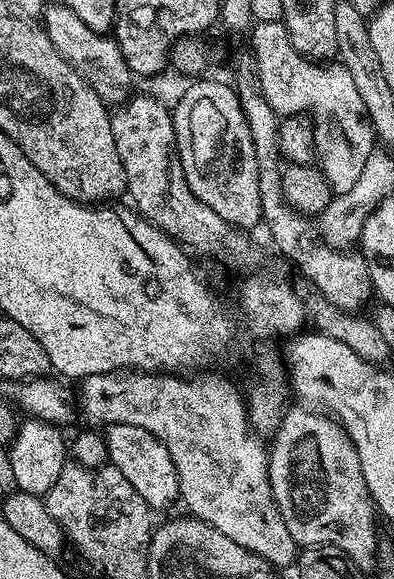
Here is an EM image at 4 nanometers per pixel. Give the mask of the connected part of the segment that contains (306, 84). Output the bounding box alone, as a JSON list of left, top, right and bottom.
[251,20,375,193]

